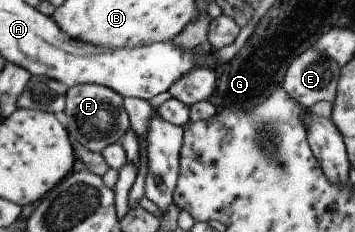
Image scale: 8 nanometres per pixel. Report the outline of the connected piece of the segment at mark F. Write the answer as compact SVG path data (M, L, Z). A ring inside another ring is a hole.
M95 83L73 85L67 88L64 112L68 138L72 144L81 145L91 153L98 153L109 145L118 144L129 126L127 113L123 109L122 97L115 91L103 85L95 85Z

